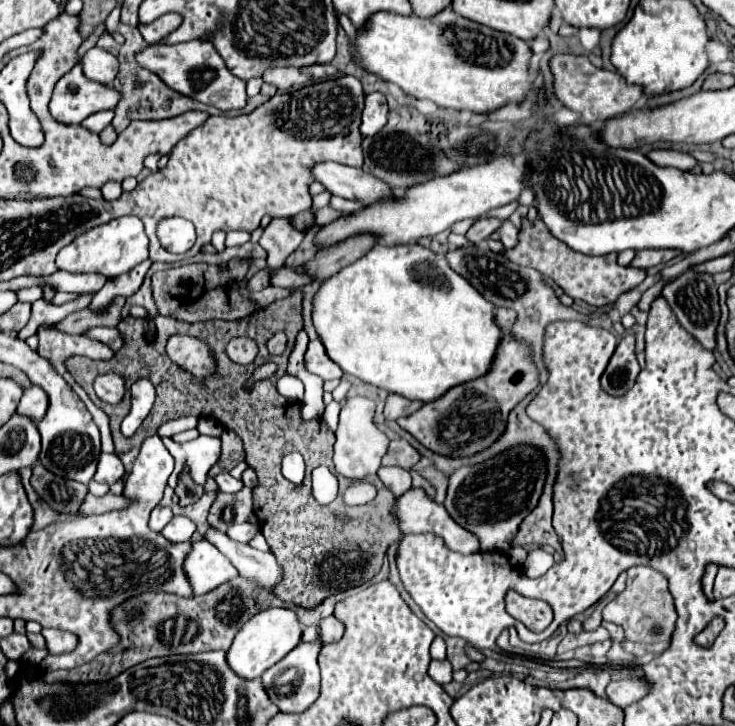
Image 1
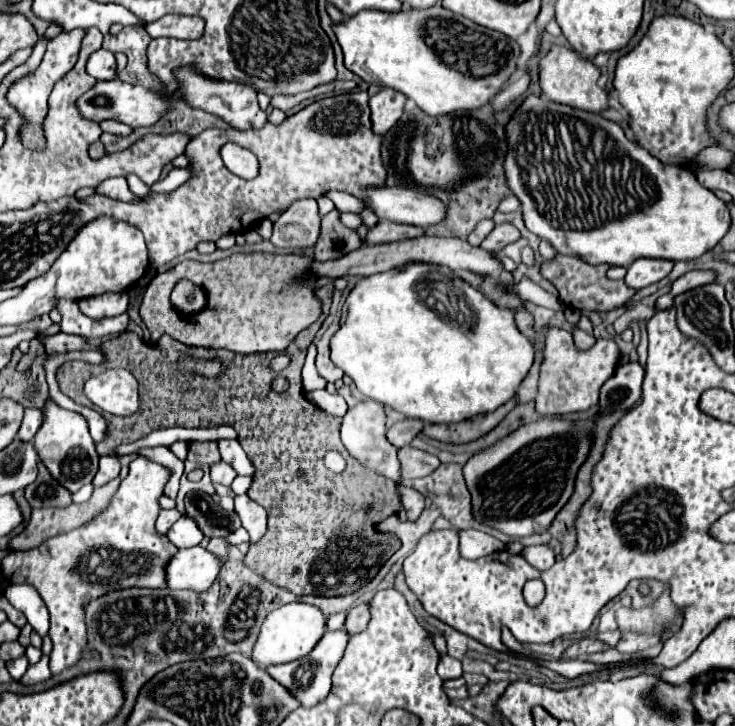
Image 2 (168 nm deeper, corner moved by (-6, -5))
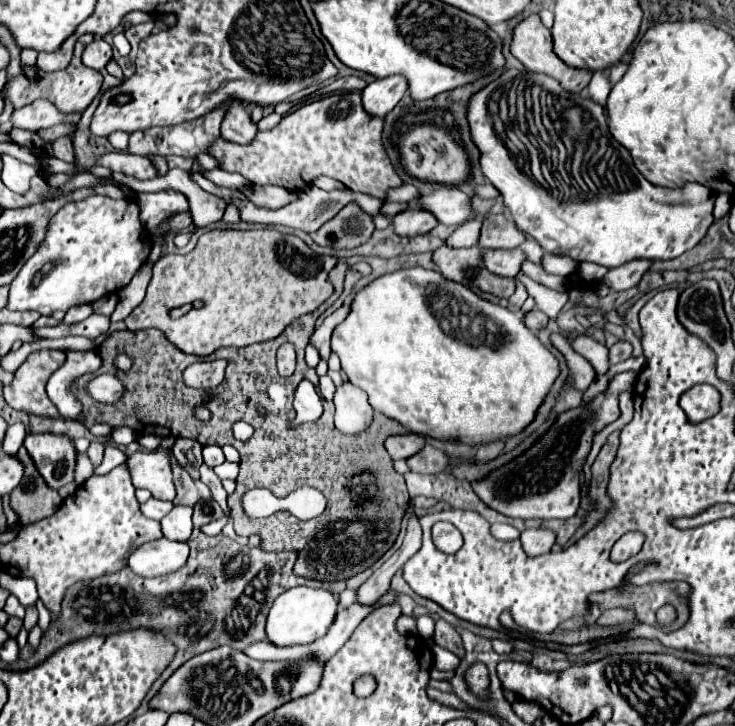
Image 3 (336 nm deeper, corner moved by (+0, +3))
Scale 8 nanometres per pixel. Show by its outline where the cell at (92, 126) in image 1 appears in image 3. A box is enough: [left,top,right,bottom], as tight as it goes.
[109,132,129,152]

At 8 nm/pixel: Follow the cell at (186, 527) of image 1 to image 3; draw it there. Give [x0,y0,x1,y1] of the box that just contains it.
[163,506,193,542]

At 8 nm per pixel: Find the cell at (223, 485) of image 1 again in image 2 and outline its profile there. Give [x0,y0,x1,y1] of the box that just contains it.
[211,462,235,486]

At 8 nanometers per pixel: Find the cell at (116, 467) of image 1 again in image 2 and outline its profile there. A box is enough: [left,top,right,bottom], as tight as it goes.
[93,456,121,486]

